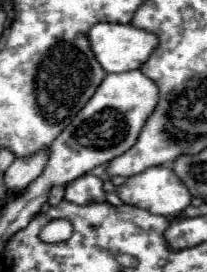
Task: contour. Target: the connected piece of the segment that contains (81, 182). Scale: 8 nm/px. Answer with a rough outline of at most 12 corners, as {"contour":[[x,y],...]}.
{"contour":[[80,176],[66,186],[74,204],[104,202],[102,180]]}

